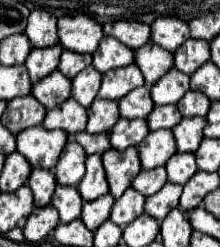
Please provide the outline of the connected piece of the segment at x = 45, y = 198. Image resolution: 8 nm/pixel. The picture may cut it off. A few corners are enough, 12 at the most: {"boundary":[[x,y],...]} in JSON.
{"boundary":[[34,169],[28,185],[36,207],[50,203],[56,179],[48,169]]}

